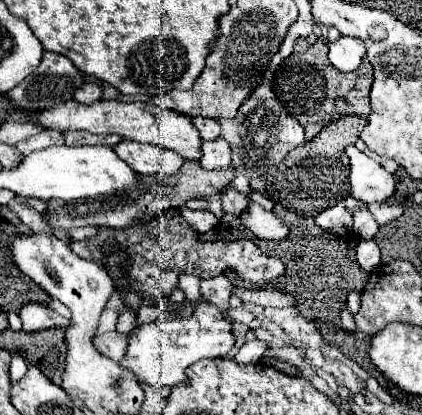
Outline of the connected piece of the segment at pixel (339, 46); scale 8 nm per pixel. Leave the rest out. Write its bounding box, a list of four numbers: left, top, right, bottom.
[328,36,366,72]

